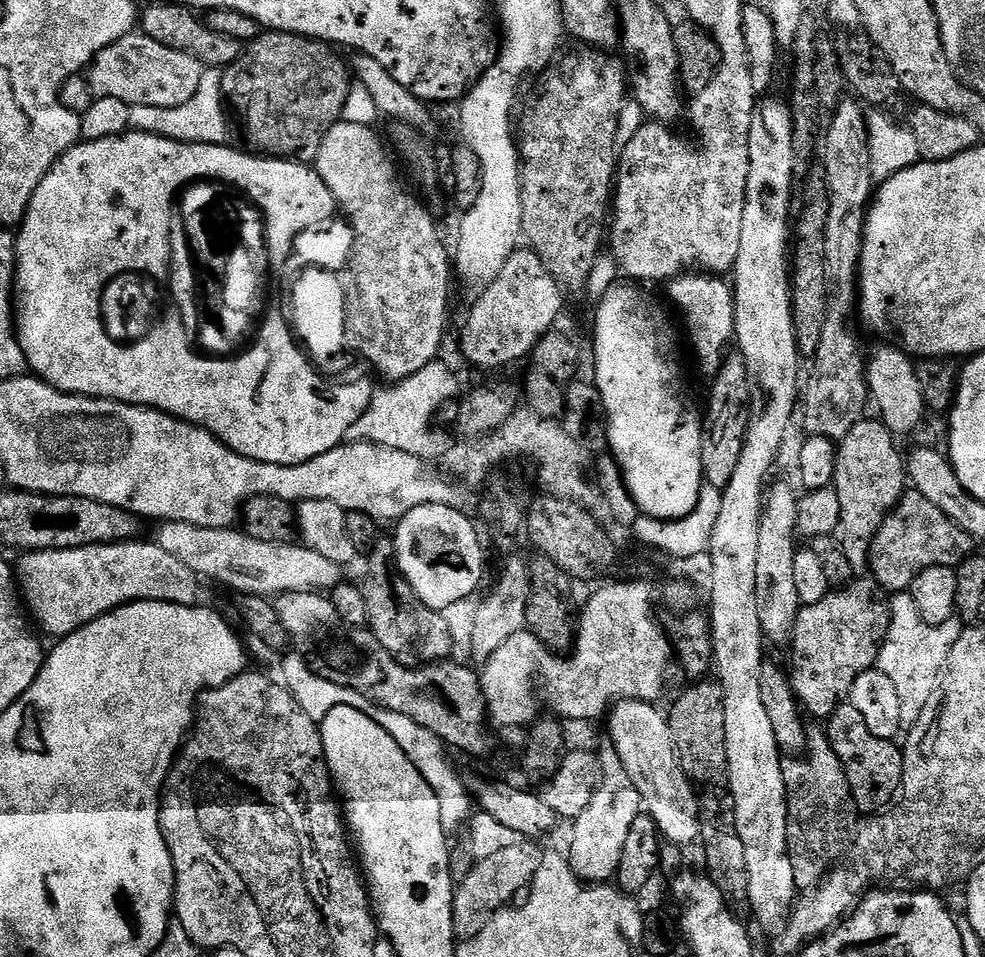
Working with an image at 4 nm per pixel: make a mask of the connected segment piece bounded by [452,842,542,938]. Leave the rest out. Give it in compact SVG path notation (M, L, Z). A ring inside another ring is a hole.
M519 842L514 845L507 845L505 849L495 851L488 857L479 857L475 861L473 868L464 876L464 881L455 885L454 906L452 913L454 914L454 930L457 937L471 938L480 933L492 921L493 916L501 911L505 906L511 905L512 900L520 891L523 893L529 887L534 878L534 874L538 874L538 866L542 855L541 849L536 849L537 845L532 842Z

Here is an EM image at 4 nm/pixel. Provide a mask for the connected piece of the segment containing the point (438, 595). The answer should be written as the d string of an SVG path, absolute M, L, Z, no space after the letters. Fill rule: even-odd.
M418 506L418 510L410 510L395 525L396 554L394 563L401 576L408 579L408 584L426 602L426 606L437 610L449 610L455 604L463 602L467 596L472 596L476 592L476 587L480 584L480 579L484 576L484 564L486 565L486 552L479 545L478 537L475 533L473 521L467 515L450 506Z

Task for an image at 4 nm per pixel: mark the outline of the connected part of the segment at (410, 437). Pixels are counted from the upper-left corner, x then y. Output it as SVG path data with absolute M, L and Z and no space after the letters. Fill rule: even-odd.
M437 360L424 366L417 374L397 381L386 388L377 387L373 391L370 406L362 418L350 426L346 442L349 444L376 444L413 454L425 462L443 459L452 445L451 439L440 430L431 428L436 414L448 403L453 403L460 395L460 382L453 370Z

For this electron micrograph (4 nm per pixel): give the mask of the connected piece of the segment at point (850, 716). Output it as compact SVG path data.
M851 702L839 704L834 714L827 717L826 724L826 735L834 754L838 754L842 762L846 782L850 782L852 800L857 809L861 813L868 812L864 814L883 813L897 799L904 782L904 753L901 745L890 740L874 738L874 734L870 734L870 726L866 726L862 714L854 710Z

